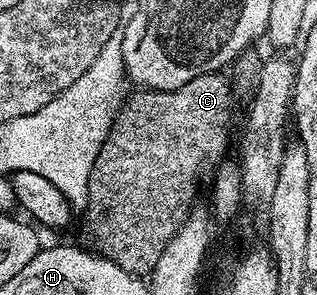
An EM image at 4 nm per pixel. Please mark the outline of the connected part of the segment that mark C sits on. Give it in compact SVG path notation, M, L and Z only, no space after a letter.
M223 74L194 77L182 89L149 91L136 89L128 95L120 114L113 121L109 136L94 161L90 173L88 239L91 250L103 259L114 261L131 275L151 276L154 265L188 215L197 206L196 186L208 166L220 163L228 147L228 126L232 123L232 84Z

